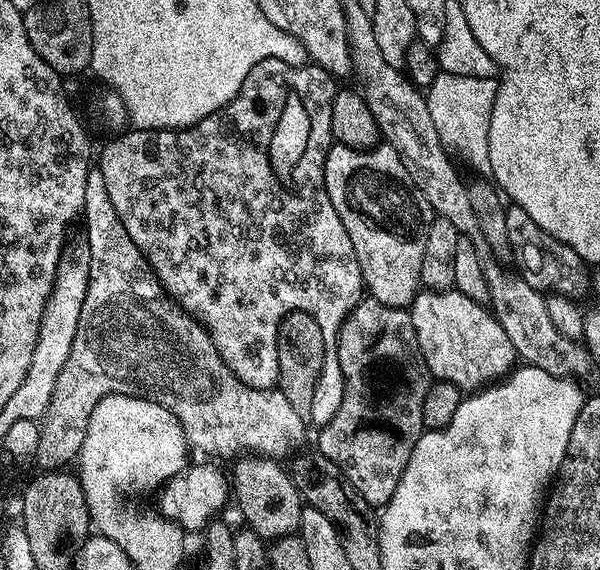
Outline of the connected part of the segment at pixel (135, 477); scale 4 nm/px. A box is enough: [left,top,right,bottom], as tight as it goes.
[78,394,190,516]

